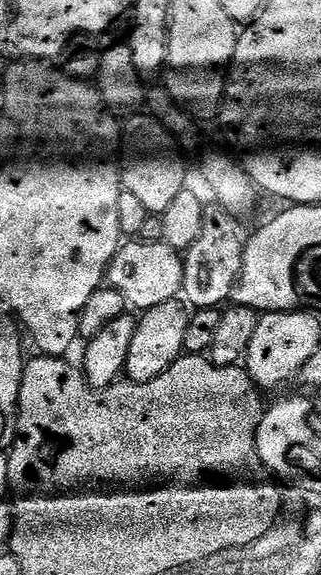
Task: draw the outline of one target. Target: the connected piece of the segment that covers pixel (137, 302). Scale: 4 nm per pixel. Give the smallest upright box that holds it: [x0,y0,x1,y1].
[109,243,183,311]

